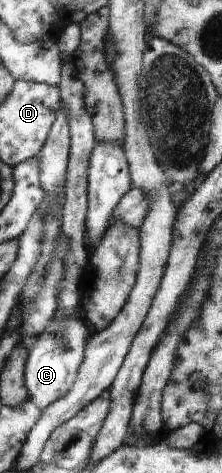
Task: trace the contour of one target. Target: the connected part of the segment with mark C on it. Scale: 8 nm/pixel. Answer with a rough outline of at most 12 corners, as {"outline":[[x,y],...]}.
{"outline":[[54,318],[30,340],[26,386],[45,410],[74,386],[89,330]]}

